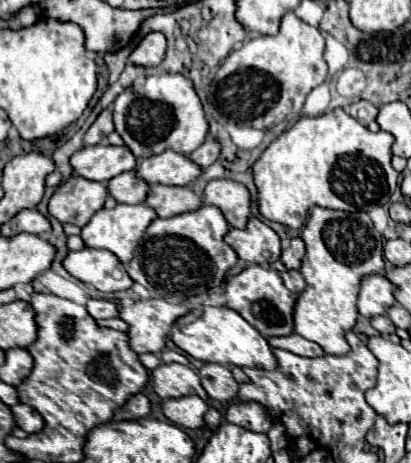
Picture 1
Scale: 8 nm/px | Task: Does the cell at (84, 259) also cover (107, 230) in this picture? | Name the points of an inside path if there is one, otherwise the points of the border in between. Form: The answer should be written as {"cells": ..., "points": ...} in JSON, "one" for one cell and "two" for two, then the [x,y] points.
{"cells":"two","points":[[86,247],[109,250],[126,265]]}

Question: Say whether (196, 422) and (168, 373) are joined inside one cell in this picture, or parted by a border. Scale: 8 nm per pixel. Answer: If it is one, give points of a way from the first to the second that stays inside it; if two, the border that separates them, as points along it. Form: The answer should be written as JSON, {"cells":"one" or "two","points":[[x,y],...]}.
{"cells":"two","points":[[164,400],[171,398],[182,398],[183,396],[190,396],[191,394],[196,394],[198,397],[204,398],[206,401],[208,401]]}

